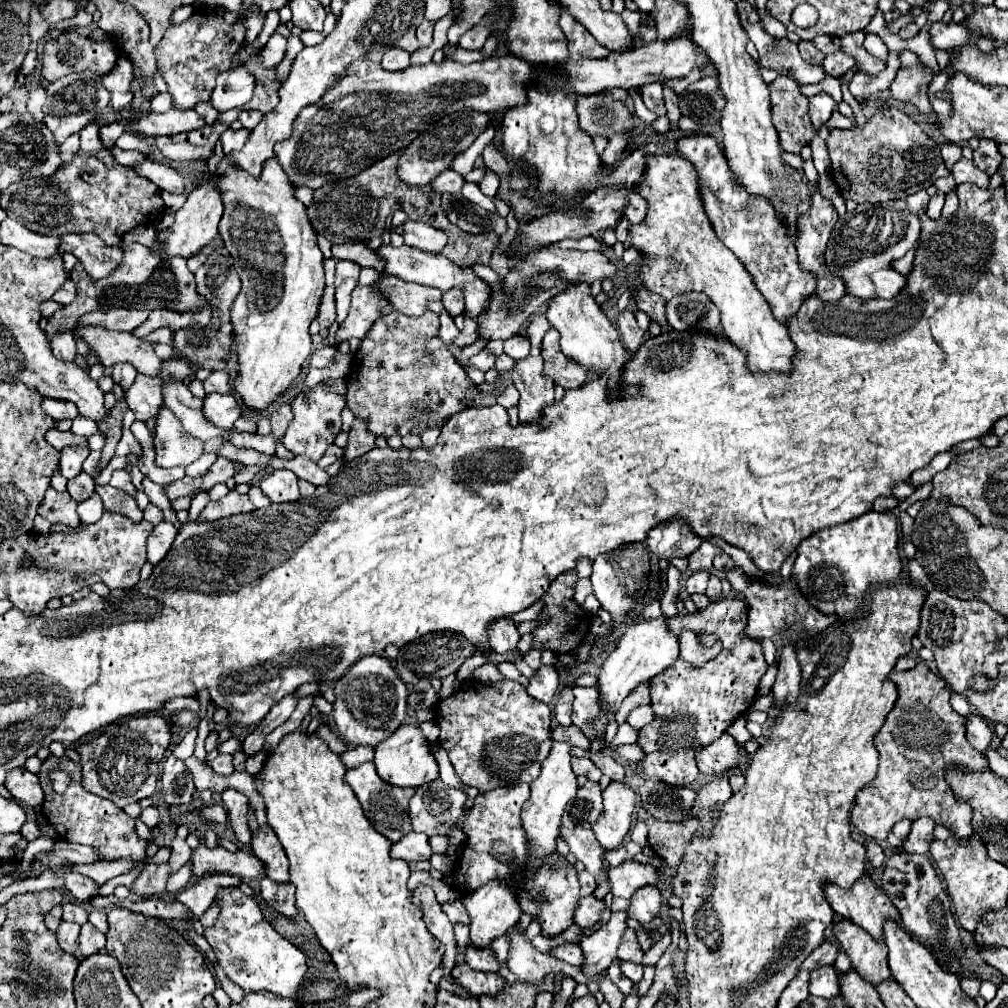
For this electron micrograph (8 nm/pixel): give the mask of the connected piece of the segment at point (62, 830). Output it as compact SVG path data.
M48 756L44 762L58 762L58 766L62 766L62 770L68 770L72 776L72 782L68 786L68 790L64 794L56 794L52 790L52 782L46 776L46 768L40 766L38 770L38 778L40 778L40 786L44 790L44 804L42 804L42 814L46 816L46 820L56 828L58 836L68 840L68 842L76 842L76 844L86 844L92 846L94 850L98 850L100 860L116 860L116 858L130 858L140 862L146 856L146 840L142 840L136 830L134 830L134 818L130 818L124 810L120 810L118 806L114 806L114 802L106 800L106 798L98 798L96 794L90 794L82 788L80 784L80 764L68 760L68 758L56 758L56 756Z

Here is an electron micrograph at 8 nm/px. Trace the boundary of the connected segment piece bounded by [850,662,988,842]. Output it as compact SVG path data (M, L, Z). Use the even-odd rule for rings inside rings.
M918 662L908 672L892 672L890 678L898 686L900 696L882 730L874 736L874 746L880 752L878 774L856 794L850 820L862 834L882 842L902 818L916 820L930 816L936 824L948 826L954 838L966 840L974 834L970 826L972 812L954 808L954 792L944 780L944 766L960 762L968 766L970 772L982 772L988 768L984 754L968 744L964 736L964 718L952 710L946 682L924 662Z

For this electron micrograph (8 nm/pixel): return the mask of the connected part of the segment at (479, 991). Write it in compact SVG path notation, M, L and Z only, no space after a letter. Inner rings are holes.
M456 964L454 972L452 972L454 980L464 986L468 992L472 992L474 996L482 996L482 994L496 994L506 980L500 974L486 974L486 972L476 972L470 970L470 966L466 964Z

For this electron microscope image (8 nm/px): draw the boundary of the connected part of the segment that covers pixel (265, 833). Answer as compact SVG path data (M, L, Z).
M268 824L260 826L256 832L252 832L250 850L266 864L266 876L274 882L288 882L288 858L282 850L282 844L278 842L274 830L270 830Z

